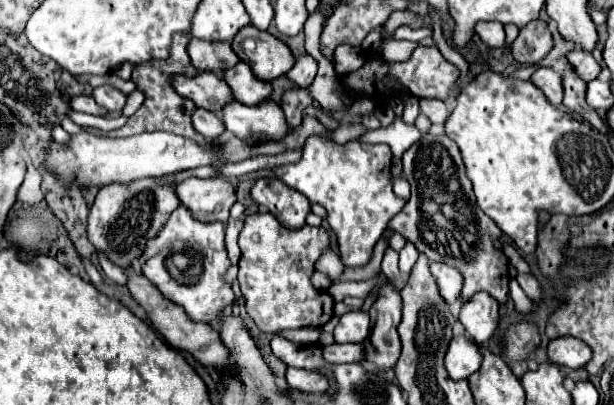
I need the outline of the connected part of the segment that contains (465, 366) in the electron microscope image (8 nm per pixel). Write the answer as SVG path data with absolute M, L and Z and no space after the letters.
M465 335L453 337L445 355L445 369L449 373L449 379L453 381L467 379L471 373L479 369L479 365L481 365L479 347Z

